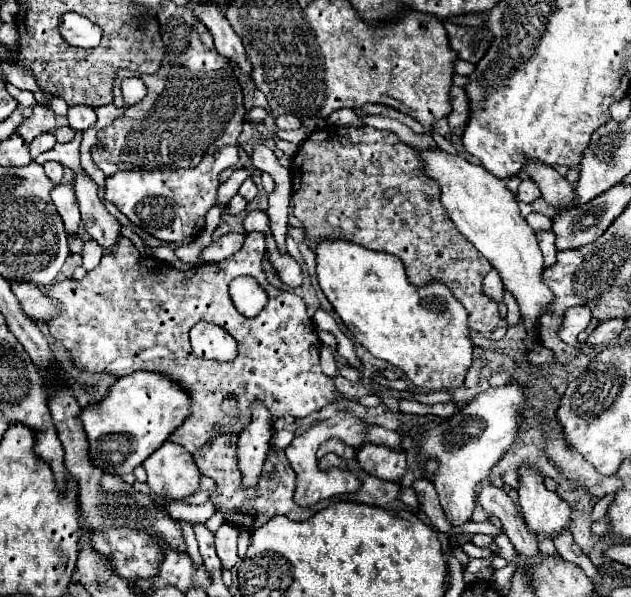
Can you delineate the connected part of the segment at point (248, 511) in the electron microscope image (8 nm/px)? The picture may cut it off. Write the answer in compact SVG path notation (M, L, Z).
M222 433L218 437L212 437L210 443L200 447L198 451L194 451L192 457L194 457L200 473L214 481L214 487L210 491L210 501L216 507L216 511L224 513L228 523L244 529L246 533L254 533L258 527L262 527L264 523L268 523L276 515L284 515L284 517L288 517L292 521L306 521L308 517L328 507L332 502L344 500L344 495L339 495L323 500L312 508L298 507L294 503L294 499L292 499L296 474L290 467L284 451L274 449L274 447L270 447L270 451L266 455L260 481L250 489L242 487L240 469L238 469L238 455L236 455L236 443L238 443L238 435L236 433L232 433L232 435L230 433Z

